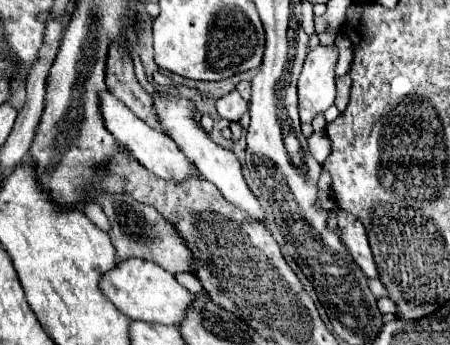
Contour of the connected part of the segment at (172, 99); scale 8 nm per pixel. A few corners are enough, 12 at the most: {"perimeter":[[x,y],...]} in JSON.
{"perimeter":[[152,96],[162,128],[222,196],[262,220],[232,150],[192,120],[194,102]]}

